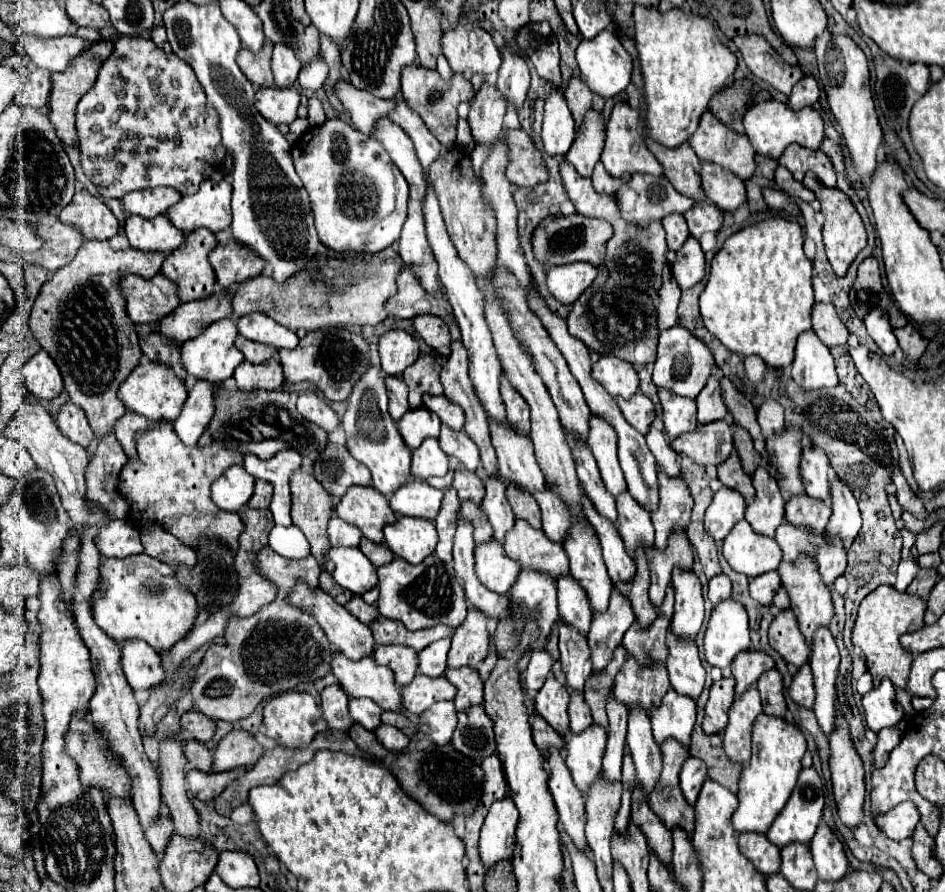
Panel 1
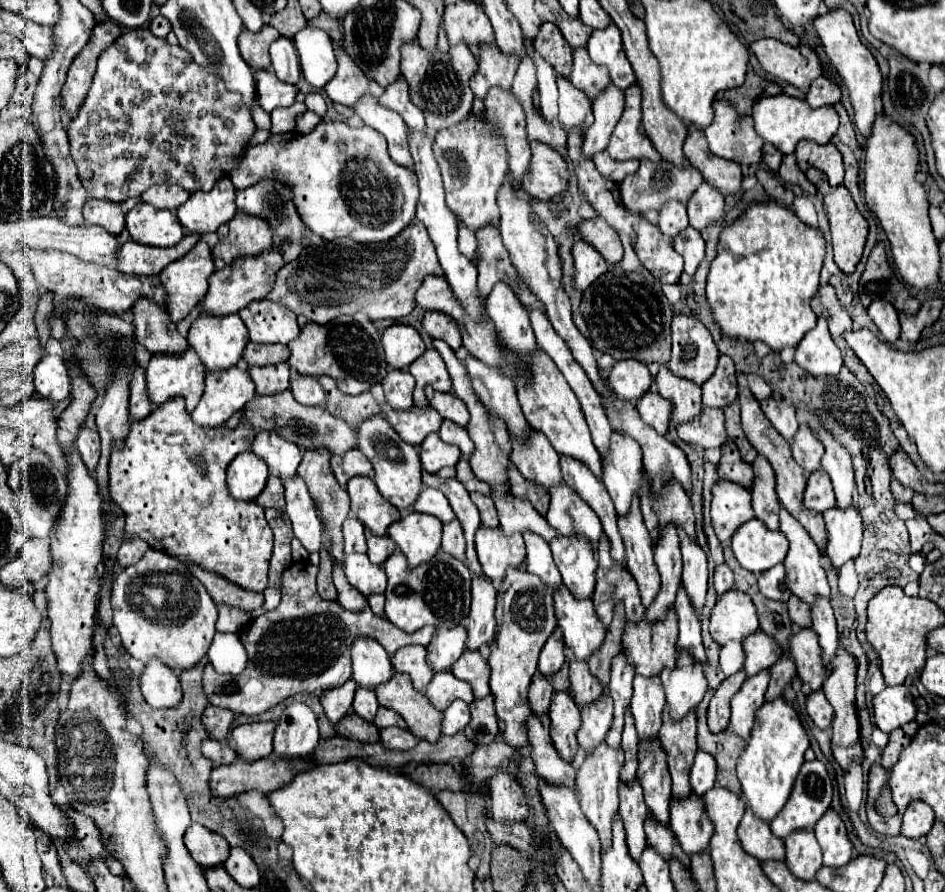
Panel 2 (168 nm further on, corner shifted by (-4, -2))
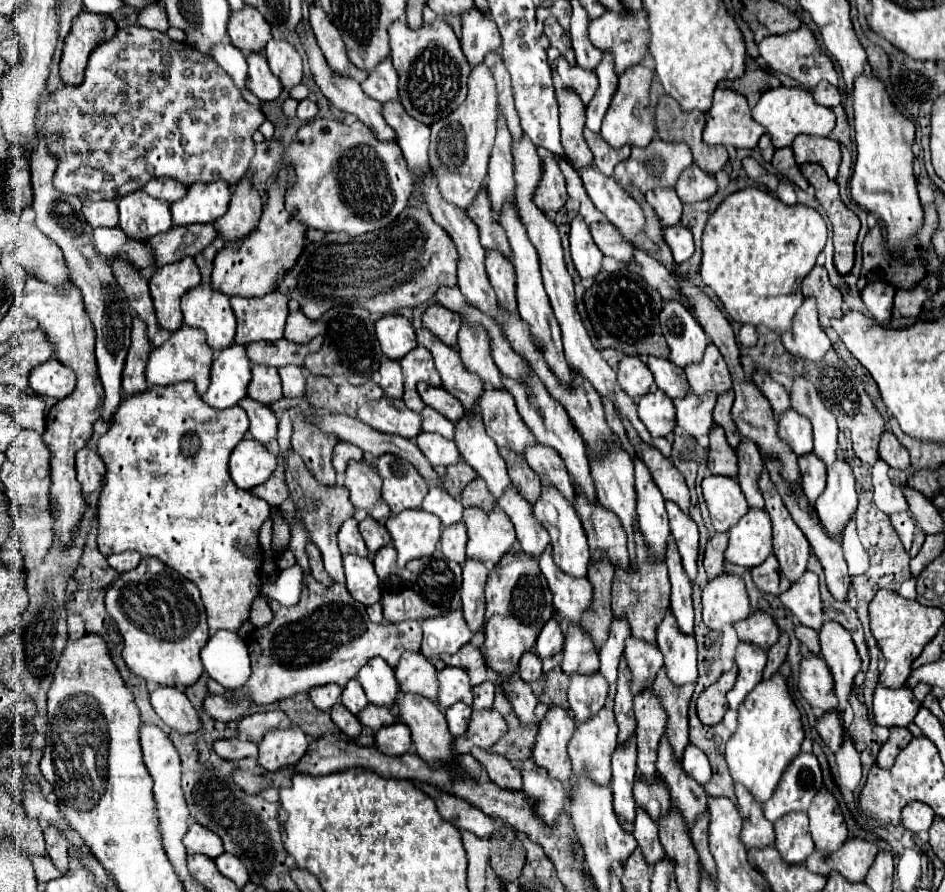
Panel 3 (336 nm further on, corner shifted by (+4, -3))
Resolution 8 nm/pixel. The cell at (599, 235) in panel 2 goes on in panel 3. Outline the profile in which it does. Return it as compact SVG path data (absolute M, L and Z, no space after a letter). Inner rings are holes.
M596 222L590 224L590 232L594 236L596 246L604 252L604 256L612 256L618 262L630 262L634 256L634 246L622 238L618 228L610 222Z

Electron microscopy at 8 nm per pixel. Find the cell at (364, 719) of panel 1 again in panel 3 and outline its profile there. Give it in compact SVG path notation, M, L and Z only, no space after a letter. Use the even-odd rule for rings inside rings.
M352 678L352 680L344 686L340 700L342 700L342 704L344 704L352 714L358 714L358 712L366 706L366 702L368 702L368 700L366 700L366 694L364 694L364 690L362 690L362 686L360 686L360 682L358 682L356 678Z

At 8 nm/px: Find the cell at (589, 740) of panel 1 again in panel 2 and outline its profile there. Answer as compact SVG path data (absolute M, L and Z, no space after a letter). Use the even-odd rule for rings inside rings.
M604 693L594 707L586 707L582 711L582 727L578 729L578 745L584 755L594 753L594 749L604 743L610 727L612 727L612 703Z

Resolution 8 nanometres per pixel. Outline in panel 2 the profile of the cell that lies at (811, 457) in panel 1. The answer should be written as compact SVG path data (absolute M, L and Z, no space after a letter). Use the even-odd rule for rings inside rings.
M800 427L798 435L794 435L792 443L792 457L804 469L806 475L820 469L820 461L824 455L822 443L812 435L810 427Z

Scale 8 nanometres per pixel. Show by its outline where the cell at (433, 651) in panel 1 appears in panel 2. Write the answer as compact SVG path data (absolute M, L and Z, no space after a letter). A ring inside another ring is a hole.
M462 625L454 629L438 629L428 651L428 665L434 669L434 673L448 671L458 657L464 653L464 641L466 641L466 629Z

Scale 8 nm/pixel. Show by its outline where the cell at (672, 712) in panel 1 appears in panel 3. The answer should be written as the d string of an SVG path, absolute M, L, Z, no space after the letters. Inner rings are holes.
M668 610L662 624L656 628L656 642L664 654L664 666L674 684L682 686L696 682L696 642L692 634L684 634Z

